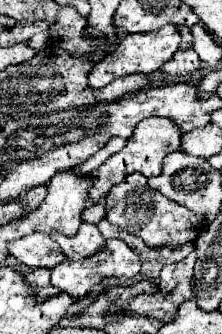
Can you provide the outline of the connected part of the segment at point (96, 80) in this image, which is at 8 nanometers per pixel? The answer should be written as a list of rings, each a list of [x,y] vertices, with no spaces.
[[[166,25],[166,27],[162,27],[158,31],[150,31],[150,33],[132,33],[126,39],[120,41],[120,47],[112,55],[106,55],[90,71],[88,85],[92,89],[100,89],[100,87],[108,85],[110,81],[114,81],[118,77],[124,77],[124,75],[134,75],[134,73],[148,75],[148,73],[154,73],[166,61],[172,59],[172,55],[178,51],[178,45],[180,45],[180,33],[178,33],[178,27],[176,25]]]

